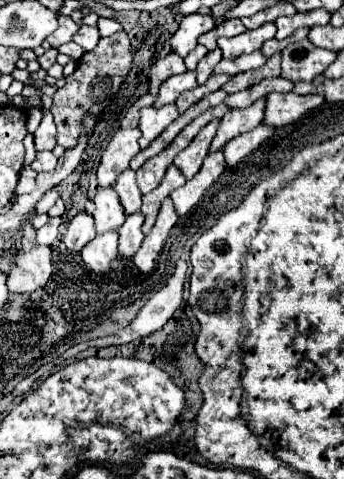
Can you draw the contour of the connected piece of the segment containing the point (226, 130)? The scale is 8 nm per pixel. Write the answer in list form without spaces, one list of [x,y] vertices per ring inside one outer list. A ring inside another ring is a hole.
[[[259,99],[259,103],[253,103],[251,107],[247,107],[247,111],[229,111],[221,119],[209,151],[211,153],[221,151],[223,145],[227,145],[233,137],[253,131],[263,121],[263,109],[265,109],[265,99]]]

